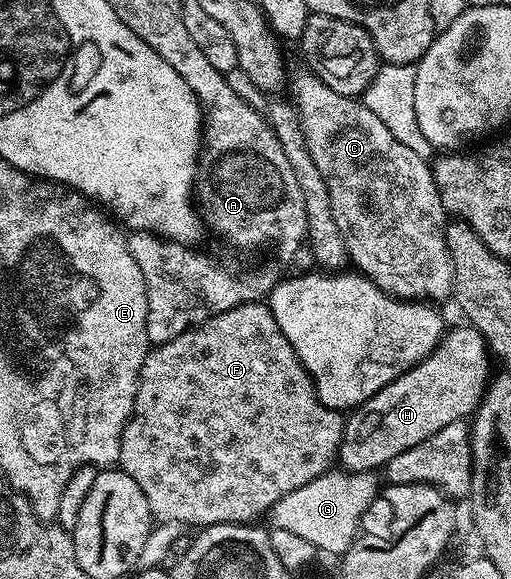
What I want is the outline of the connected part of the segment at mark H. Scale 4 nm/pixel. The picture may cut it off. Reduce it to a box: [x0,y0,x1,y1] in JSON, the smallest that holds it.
[339,325,491,472]

